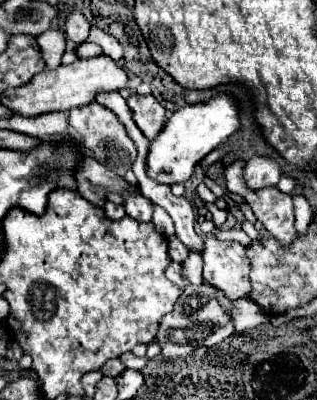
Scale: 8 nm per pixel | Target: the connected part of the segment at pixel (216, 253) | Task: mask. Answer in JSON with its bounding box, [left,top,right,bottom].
[202,236,250,298]

